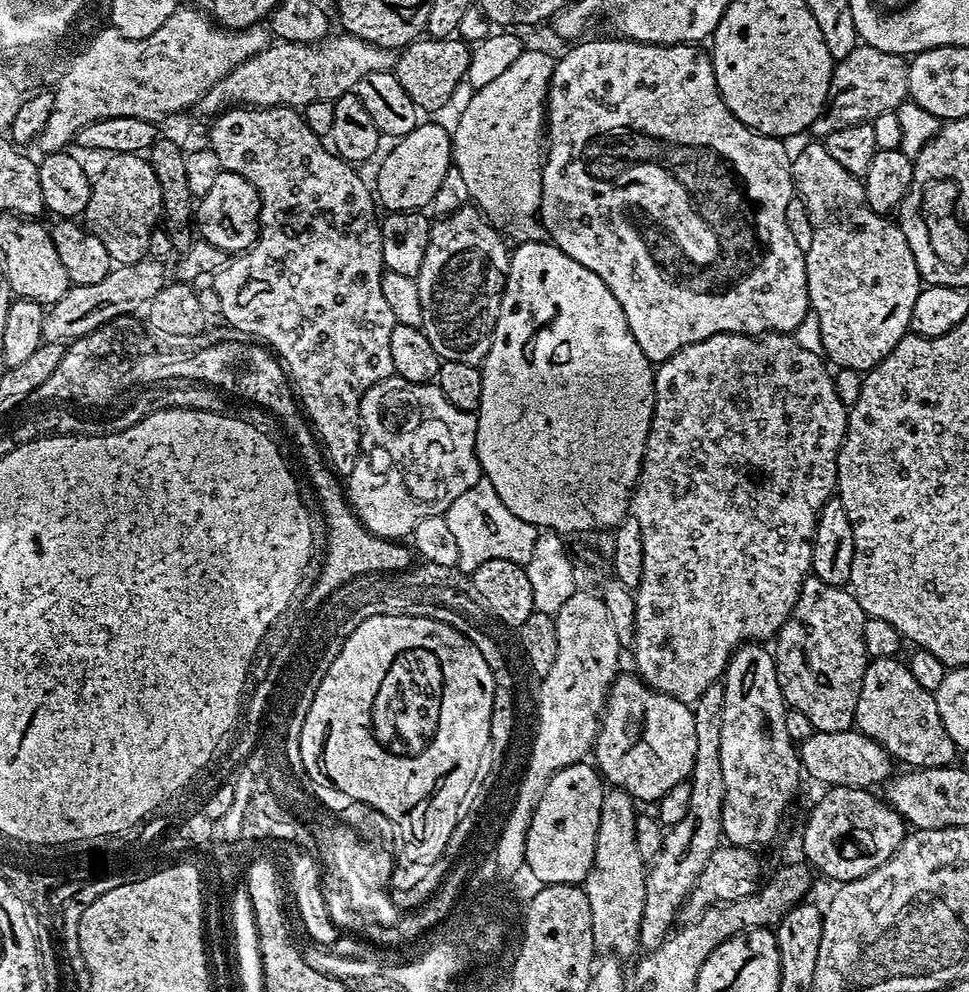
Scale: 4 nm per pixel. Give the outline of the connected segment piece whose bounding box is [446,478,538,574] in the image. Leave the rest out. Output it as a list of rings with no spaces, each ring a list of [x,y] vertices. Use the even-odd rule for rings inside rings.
[[[480,479],[470,486],[466,494],[462,494],[448,507],[446,513],[454,542],[458,542],[458,562],[456,567],[461,572],[470,574],[482,566],[482,562],[490,562],[490,558],[502,558],[506,562],[525,565],[534,554],[534,546],[538,530],[530,522],[522,522],[502,506],[502,498],[494,490],[494,486],[486,479]]]

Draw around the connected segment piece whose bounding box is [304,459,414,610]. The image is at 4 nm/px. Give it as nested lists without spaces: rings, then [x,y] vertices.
[[[327,459],[322,461],[322,468],[314,470],[312,476],[318,486],[318,495],[324,496],[324,505],[318,511],[325,516],[326,524],[326,550],[325,562],[314,588],[310,590],[304,607],[311,610],[319,604],[325,603],[338,590],[338,586],[350,582],[350,578],[358,578],[362,574],[371,572],[407,572],[413,567],[414,552],[407,543],[387,540],[374,533],[356,517],[356,511],[348,503],[348,493],[341,477],[332,471]]]

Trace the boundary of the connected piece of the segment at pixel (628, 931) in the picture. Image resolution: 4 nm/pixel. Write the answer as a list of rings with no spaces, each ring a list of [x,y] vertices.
[[[609,787],[602,798],[602,810],[598,818],[598,834],[594,837],[594,862],[588,877],[582,885],[590,902],[591,921],[593,922],[593,946],[600,954],[611,954],[616,958],[635,957],[640,948],[640,927],[642,926],[642,909],[646,906],[646,862],[638,854],[636,841],[637,801],[628,792],[620,788]]]

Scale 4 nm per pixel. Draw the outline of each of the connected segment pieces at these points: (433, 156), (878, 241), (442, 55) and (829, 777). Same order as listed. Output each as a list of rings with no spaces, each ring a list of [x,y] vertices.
[[[421,122],[414,130],[410,130],[410,134],[399,137],[395,144],[396,148],[383,153],[384,161],[376,172],[376,184],[374,180],[375,195],[383,207],[385,204],[388,212],[427,209],[442,183],[442,178],[446,178],[446,170],[453,163],[449,129],[444,129],[440,124]]]
[[[812,143],[816,144],[808,144],[800,153],[795,153],[795,155],[792,156],[792,182],[794,192],[799,199],[803,200],[804,205],[808,207],[810,226],[814,228],[814,238],[810,242],[810,250],[804,257],[806,282],[808,283],[808,302],[811,311],[816,313],[818,326],[822,330],[824,356],[827,357],[836,368],[849,368],[850,370],[858,370],[862,374],[867,374],[874,366],[878,366],[878,362],[882,362],[882,358],[886,358],[886,354],[890,354],[890,350],[894,350],[894,346],[898,346],[898,342],[903,336],[909,335],[910,314],[914,314],[914,302],[918,299],[922,281],[918,274],[918,266],[914,262],[914,254],[910,254],[910,246],[902,234],[899,223],[892,221],[891,224],[891,222],[888,221],[891,219],[889,219],[887,215],[870,210],[870,206],[866,202],[866,194],[864,193],[861,177],[850,174],[850,170],[845,170],[835,158],[830,158],[830,154],[824,149],[823,143]]]
[[[459,37],[421,38],[399,51],[394,71],[419,111],[436,112],[449,102],[460,82],[465,81],[471,61],[471,47]]]
[[[813,730],[810,738],[799,741],[798,751],[803,775],[807,779],[809,776],[810,779],[817,780],[818,783],[824,784],[823,786],[828,788],[867,788],[872,790],[877,787],[875,784],[887,785],[894,775],[892,755],[882,746],[878,746],[876,742],[855,730],[847,732],[817,732]]]

